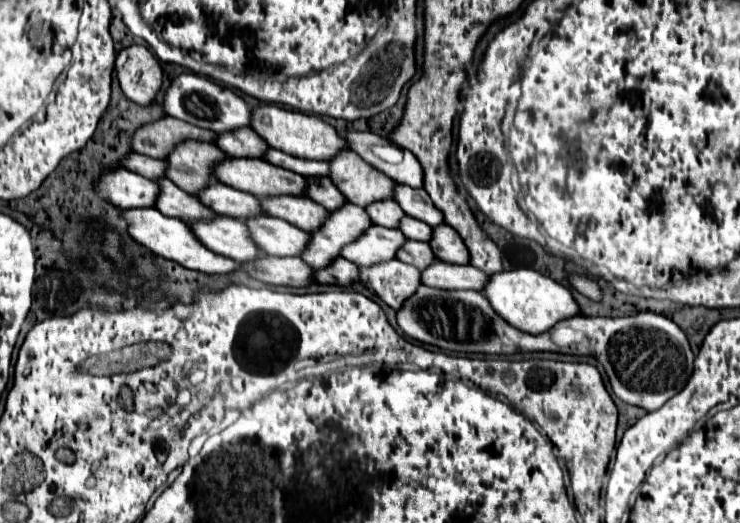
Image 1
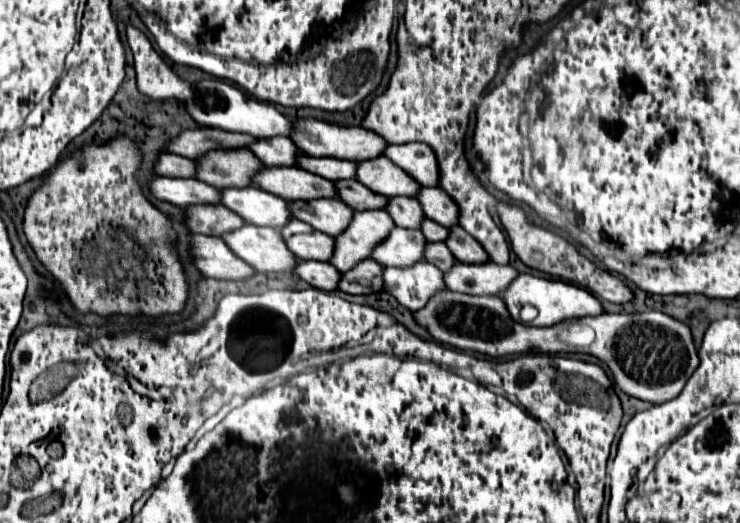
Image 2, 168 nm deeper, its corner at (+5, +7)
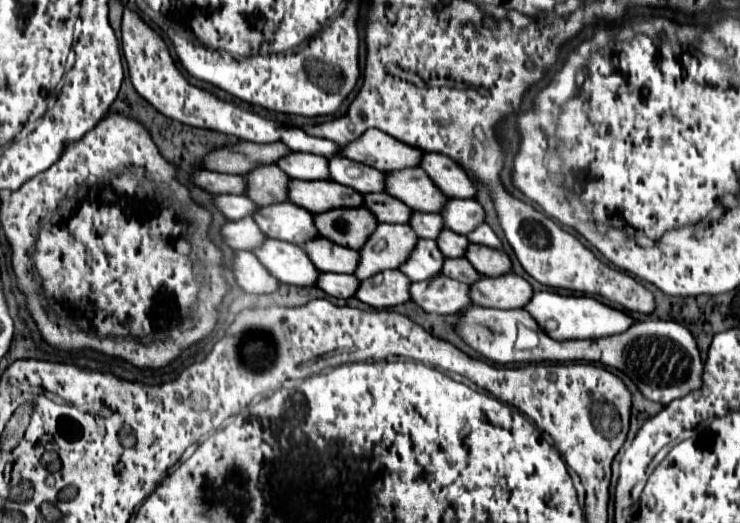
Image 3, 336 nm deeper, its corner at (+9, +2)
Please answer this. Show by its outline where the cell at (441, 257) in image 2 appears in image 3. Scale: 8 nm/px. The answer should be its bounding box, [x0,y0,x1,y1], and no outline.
[442,257,480,285]

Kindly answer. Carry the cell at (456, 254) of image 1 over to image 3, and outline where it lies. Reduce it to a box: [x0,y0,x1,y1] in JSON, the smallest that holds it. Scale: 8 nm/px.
[464,243,510,277]

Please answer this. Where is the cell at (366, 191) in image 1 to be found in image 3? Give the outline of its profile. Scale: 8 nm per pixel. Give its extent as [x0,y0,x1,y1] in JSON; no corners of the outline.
[386,167,448,213]

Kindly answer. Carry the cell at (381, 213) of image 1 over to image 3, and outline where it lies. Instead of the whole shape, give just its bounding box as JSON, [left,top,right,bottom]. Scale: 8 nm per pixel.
[408,211,444,239]

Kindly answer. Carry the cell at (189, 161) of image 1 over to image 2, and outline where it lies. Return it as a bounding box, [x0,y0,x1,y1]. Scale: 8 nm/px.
[196,150,264,188]

